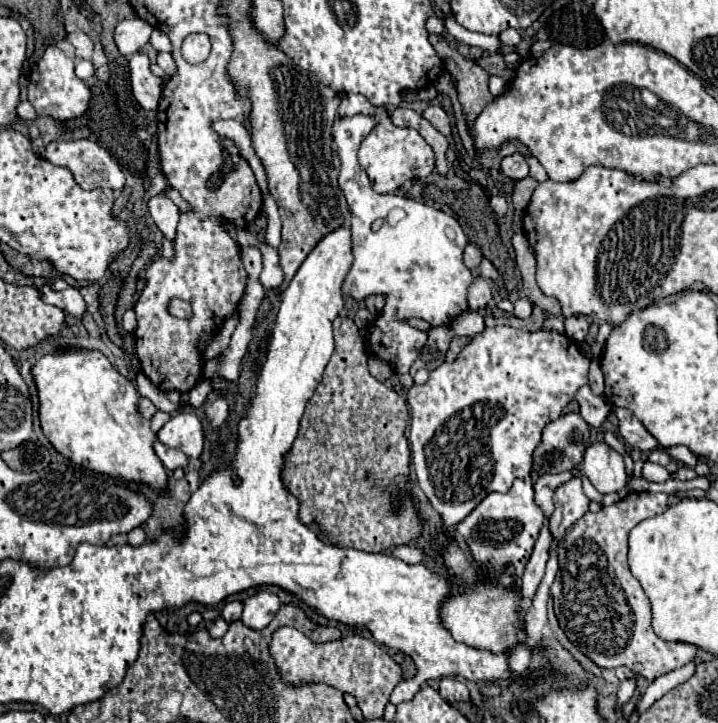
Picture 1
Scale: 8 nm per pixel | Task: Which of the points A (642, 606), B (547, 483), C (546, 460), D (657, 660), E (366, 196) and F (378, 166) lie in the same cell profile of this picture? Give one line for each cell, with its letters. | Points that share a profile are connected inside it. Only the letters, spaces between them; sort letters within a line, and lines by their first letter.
A D
B
C
E
F

